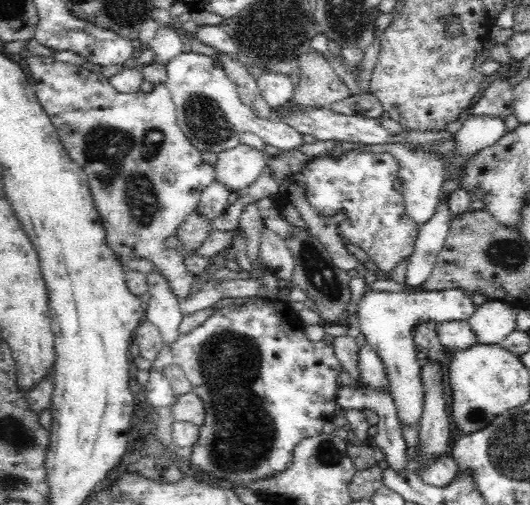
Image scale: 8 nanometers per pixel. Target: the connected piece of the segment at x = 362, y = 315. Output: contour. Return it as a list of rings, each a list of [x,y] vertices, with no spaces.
[[[367,288],[359,302],[357,302],[357,318],[359,318],[360,331],[366,338],[366,343],[372,346],[381,362],[385,365],[387,377],[390,383],[389,395],[393,397],[397,409],[397,416],[400,423],[419,427],[420,418],[423,410],[423,379],[421,379],[421,367],[417,359],[417,348],[413,338],[414,326],[419,321],[433,321],[435,324],[441,321],[468,320],[475,312],[477,305],[473,305],[471,297],[473,293],[461,288],[451,288],[437,291],[409,291],[405,292],[383,292]]]

